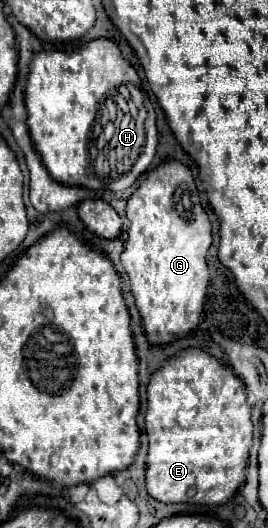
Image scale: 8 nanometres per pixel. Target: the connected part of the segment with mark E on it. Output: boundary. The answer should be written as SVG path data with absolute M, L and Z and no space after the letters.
M182 348L176 356L162 362L150 376L148 412L146 412L148 456L146 456L146 488L160 502L192 502L222 504L232 498L246 478L248 450L252 444L250 406L246 402L246 386L234 378L234 370L224 366L212 354L200 348Z

